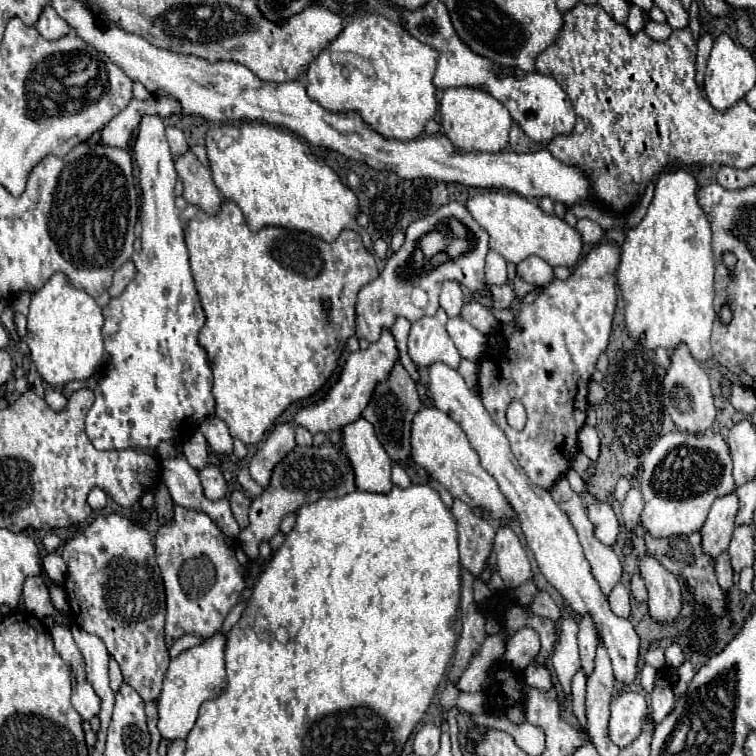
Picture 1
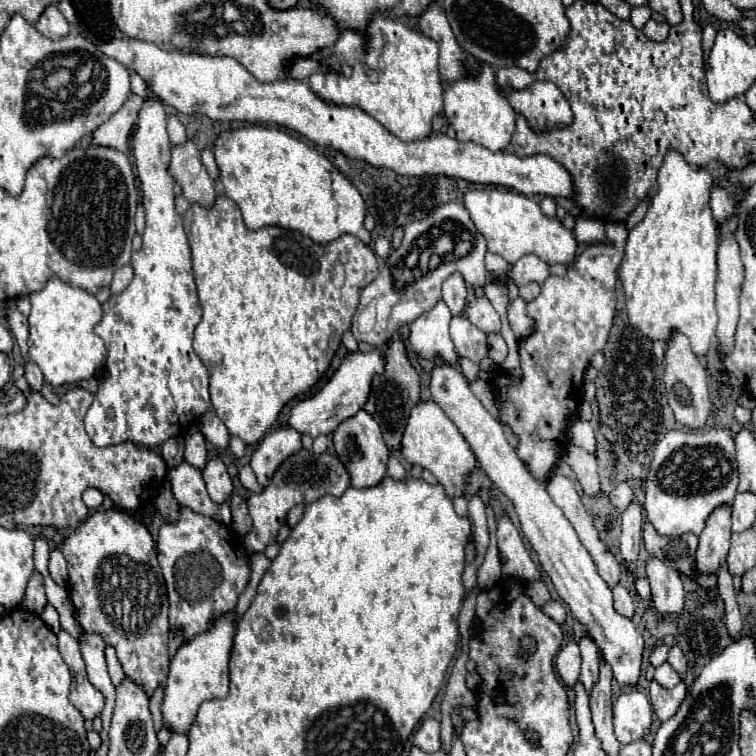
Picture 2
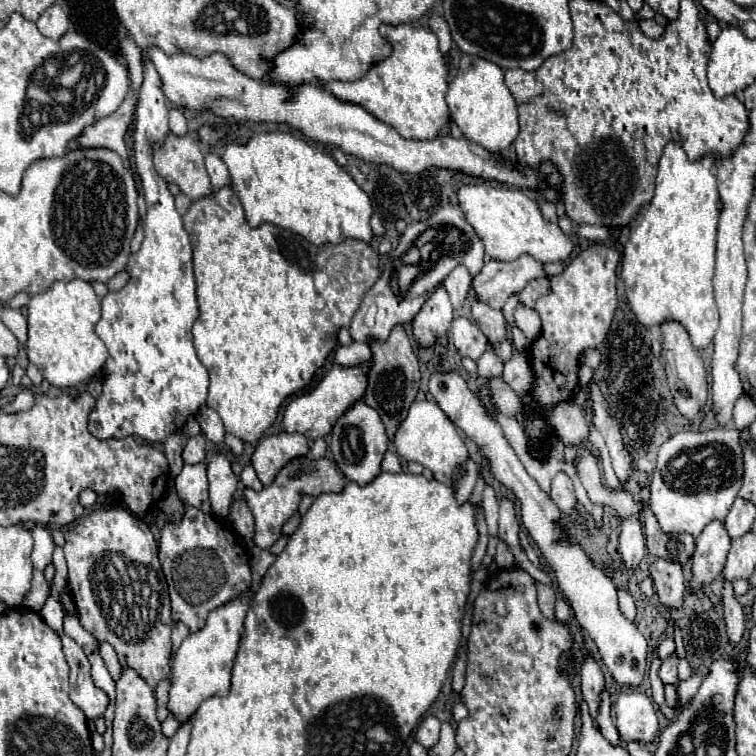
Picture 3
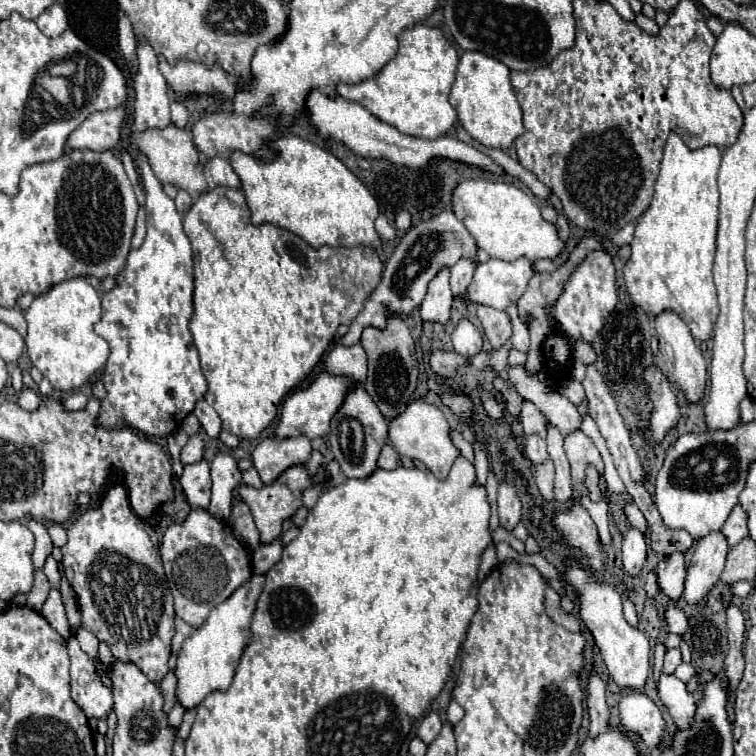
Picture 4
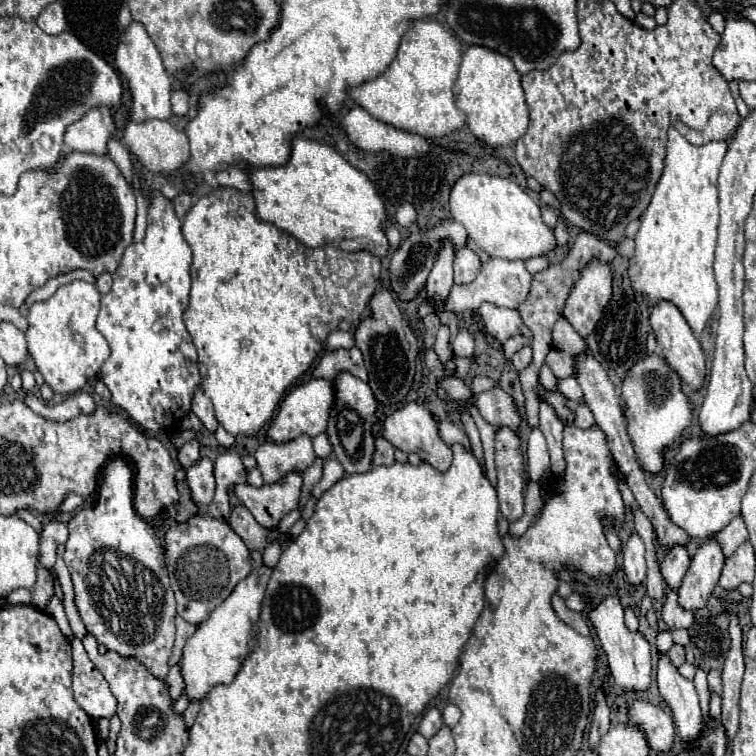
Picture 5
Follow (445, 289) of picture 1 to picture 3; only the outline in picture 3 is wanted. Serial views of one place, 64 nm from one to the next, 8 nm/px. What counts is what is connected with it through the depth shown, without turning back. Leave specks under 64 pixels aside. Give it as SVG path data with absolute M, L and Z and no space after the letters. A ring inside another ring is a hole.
M456 266L450 272L450 276L444 280L444 288L446 288L454 308L462 308L466 294L470 290L470 284L472 284L472 278L470 278L468 270L464 270L464 266Z

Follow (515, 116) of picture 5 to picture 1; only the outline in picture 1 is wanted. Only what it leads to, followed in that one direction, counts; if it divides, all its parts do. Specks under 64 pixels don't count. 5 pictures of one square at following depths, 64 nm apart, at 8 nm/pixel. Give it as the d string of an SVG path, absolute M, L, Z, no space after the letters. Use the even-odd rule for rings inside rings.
M448 88L440 100L442 134L452 142L454 150L464 152L498 152L508 146L508 130L512 118L508 110L480 88Z

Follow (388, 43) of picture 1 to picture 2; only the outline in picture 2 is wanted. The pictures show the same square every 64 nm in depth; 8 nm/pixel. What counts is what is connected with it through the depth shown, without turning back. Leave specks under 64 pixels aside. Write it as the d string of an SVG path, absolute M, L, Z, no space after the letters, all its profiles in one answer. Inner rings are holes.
M374 16L364 32L346 28L340 32L340 38L336 40L332 54L324 60L324 66L328 72L314 72L310 80L312 92L322 98L328 104L336 106L358 106L368 116L378 120L388 132L398 136L404 142L426 138L432 132L432 118L442 112L442 82L438 74L438 44L430 38L424 38L420 32L404 26L398 20ZM342 66L350 66L352 74L342 76ZM367 70L376 70L380 76L376 76L376 82L370 82Z

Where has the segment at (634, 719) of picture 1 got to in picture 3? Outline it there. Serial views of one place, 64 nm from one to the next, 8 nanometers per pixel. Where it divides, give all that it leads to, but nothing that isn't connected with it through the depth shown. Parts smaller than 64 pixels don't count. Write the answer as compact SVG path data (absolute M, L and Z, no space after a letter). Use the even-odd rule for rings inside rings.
M640 691L621 693L614 706L616 706L616 726L622 742L636 740L636 742L650 744L654 740L654 736L658 734L658 718L656 718L654 702L646 694Z

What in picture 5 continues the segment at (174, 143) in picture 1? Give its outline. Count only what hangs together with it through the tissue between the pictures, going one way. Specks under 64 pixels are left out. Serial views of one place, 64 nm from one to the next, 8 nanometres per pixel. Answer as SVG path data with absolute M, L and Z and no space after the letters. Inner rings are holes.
M176 90L172 94L172 112L174 112L174 116L188 114L188 94L184 90Z

